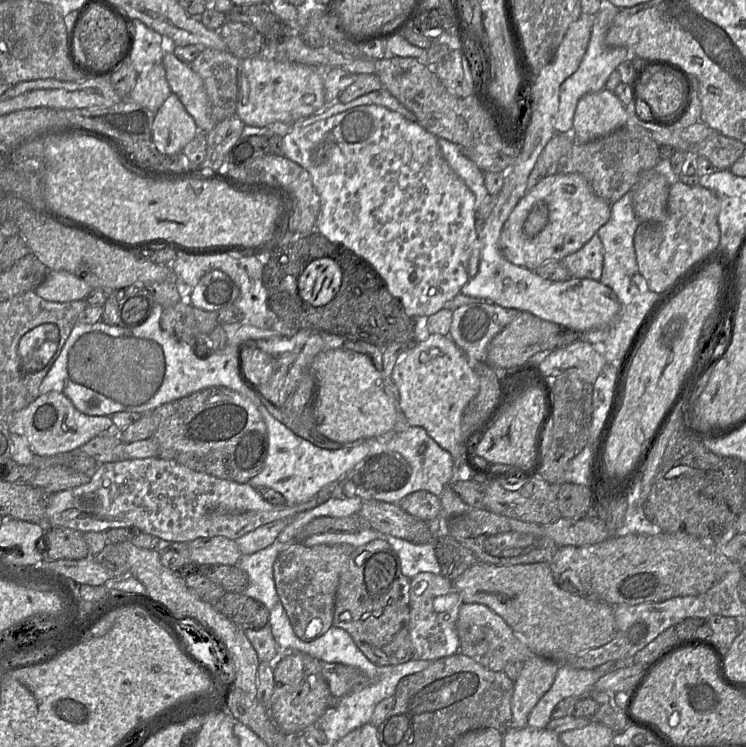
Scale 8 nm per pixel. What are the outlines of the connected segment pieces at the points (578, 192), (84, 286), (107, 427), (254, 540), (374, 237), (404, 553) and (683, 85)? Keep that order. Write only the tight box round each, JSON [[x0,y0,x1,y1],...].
[[499,173,611,270],[35,270,91,302],[7,392,115,457],[235,519,293,555],[282,105,478,318],[386,536,441,579],[637,65,689,117]]

